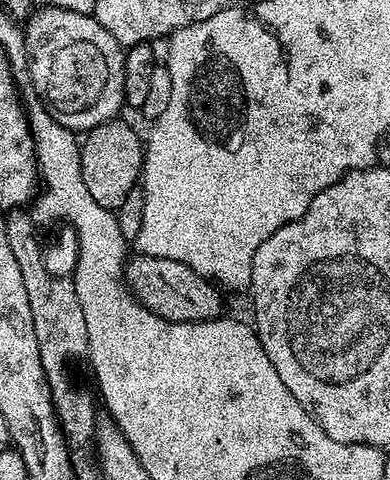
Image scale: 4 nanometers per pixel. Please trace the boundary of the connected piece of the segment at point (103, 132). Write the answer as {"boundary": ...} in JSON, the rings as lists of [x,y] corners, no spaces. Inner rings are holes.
{"boundary":[[[111,119],[88,130],[81,139],[81,176],[84,186],[96,204],[116,211],[124,198],[137,187],[141,177],[144,144],[135,130],[121,119]]]}

